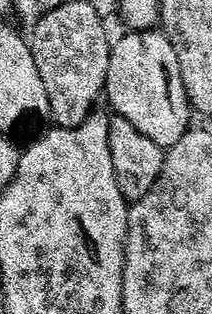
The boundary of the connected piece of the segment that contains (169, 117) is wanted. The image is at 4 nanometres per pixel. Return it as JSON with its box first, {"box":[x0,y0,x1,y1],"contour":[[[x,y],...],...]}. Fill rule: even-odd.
{"box":[105,31,193,148],"contour":[[[162,31],[126,33],[114,41],[107,75],[105,100],[115,107],[115,116],[125,118],[145,134],[158,148],[172,148],[185,134],[192,131],[193,109],[185,82],[181,82],[181,66],[177,62],[177,50]]]}

